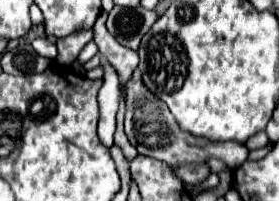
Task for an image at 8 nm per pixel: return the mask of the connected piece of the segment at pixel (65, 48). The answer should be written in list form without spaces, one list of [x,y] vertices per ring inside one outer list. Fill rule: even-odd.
[[[79,30],[75,34],[69,34],[65,38],[57,40],[57,48],[59,48],[59,56],[57,62],[63,66],[69,66],[81,52],[81,48],[93,38],[93,30]]]

